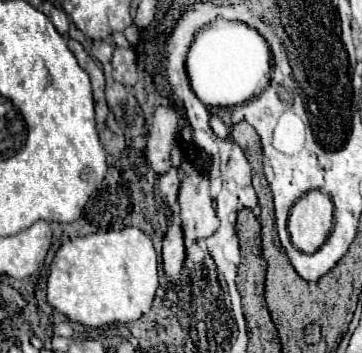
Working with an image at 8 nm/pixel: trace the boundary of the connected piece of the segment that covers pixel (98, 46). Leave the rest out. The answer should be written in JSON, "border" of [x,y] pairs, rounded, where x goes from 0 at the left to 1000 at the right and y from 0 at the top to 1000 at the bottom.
{"border":[[[260,116],[254,127],[254,156],[276,173],[276,178],[298,178],[309,167],[309,122],[304,116]]]}

